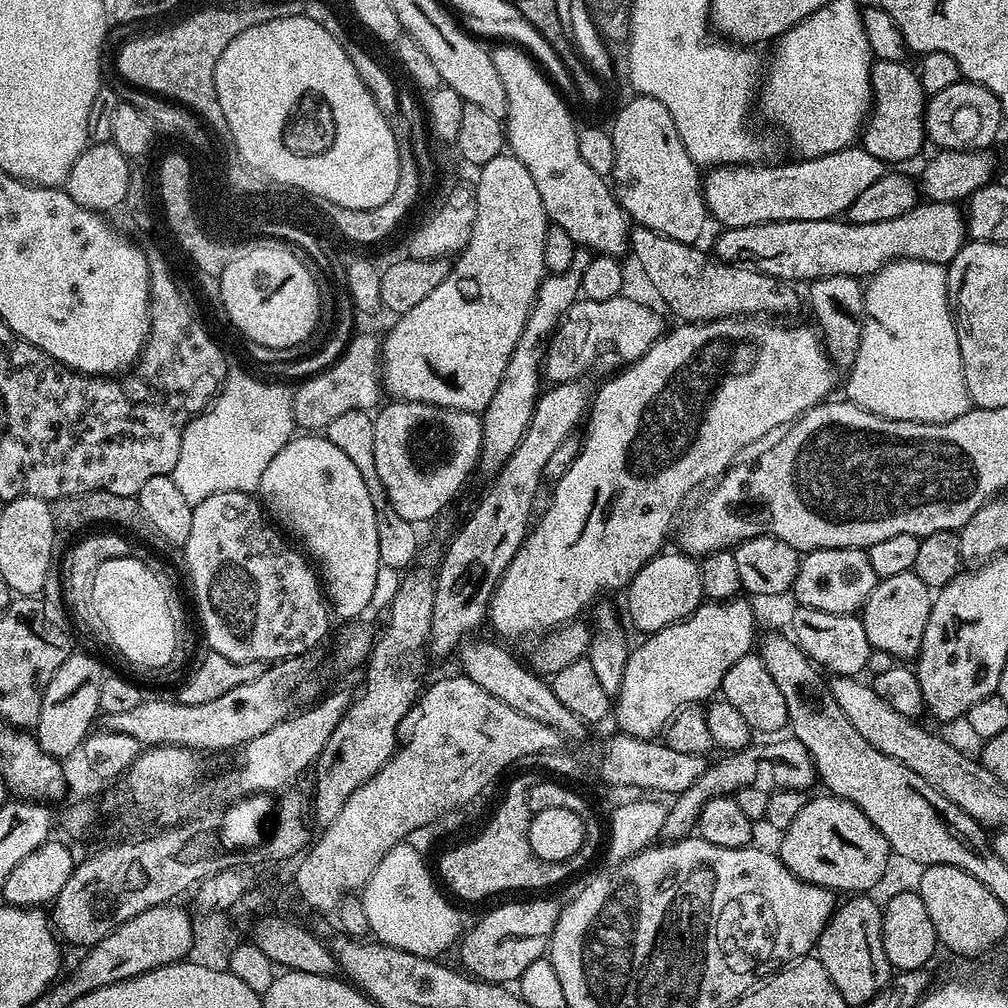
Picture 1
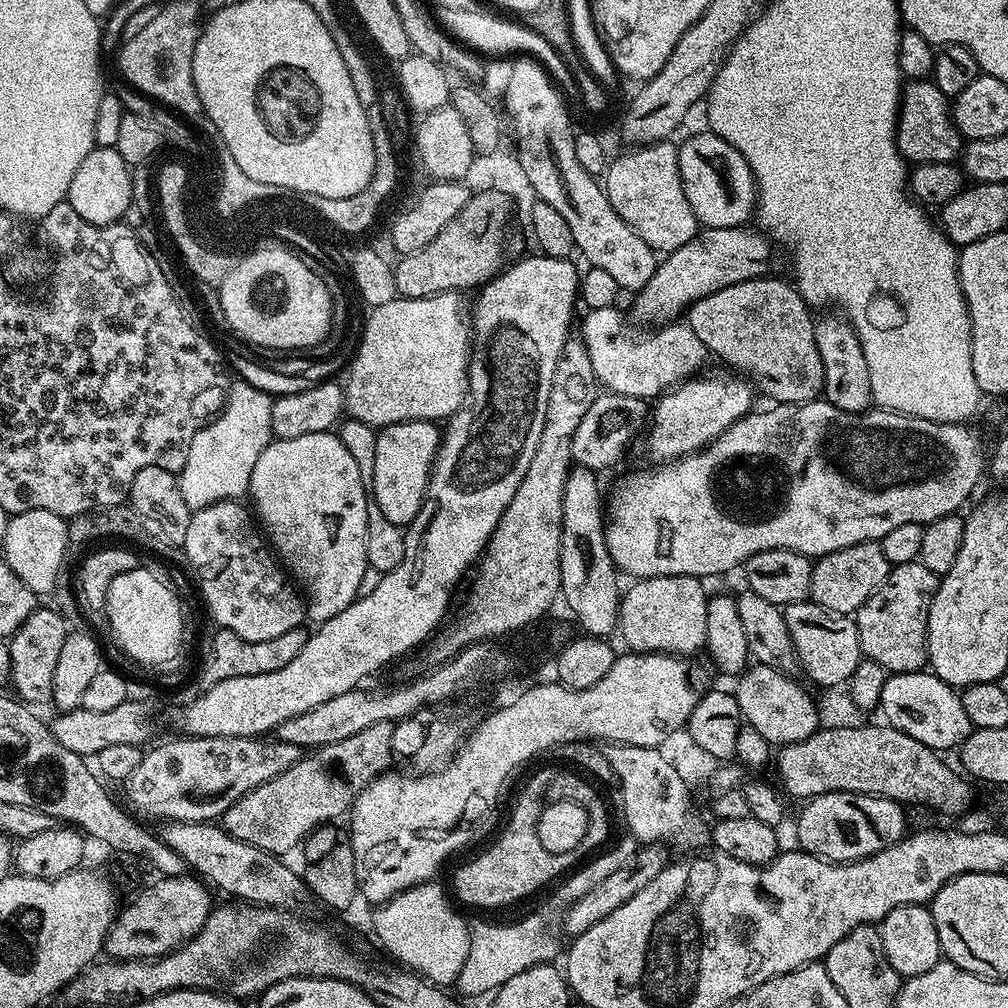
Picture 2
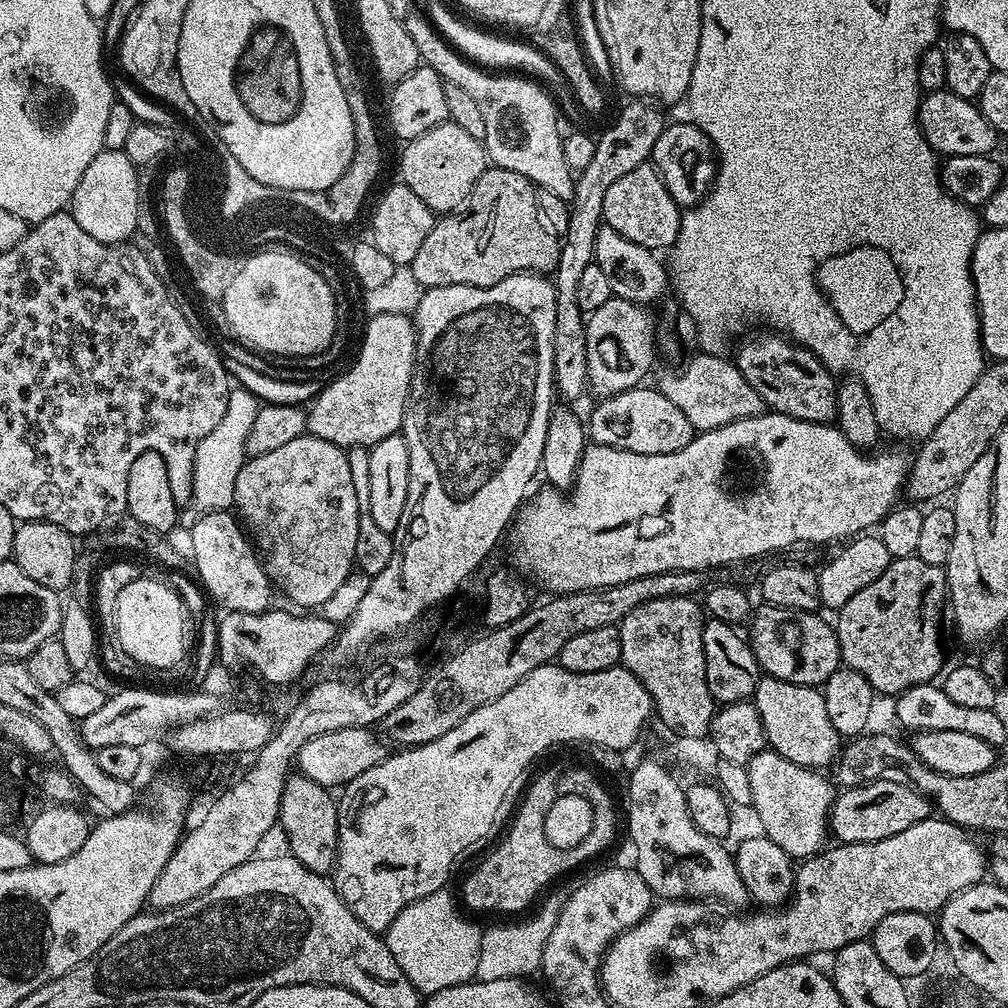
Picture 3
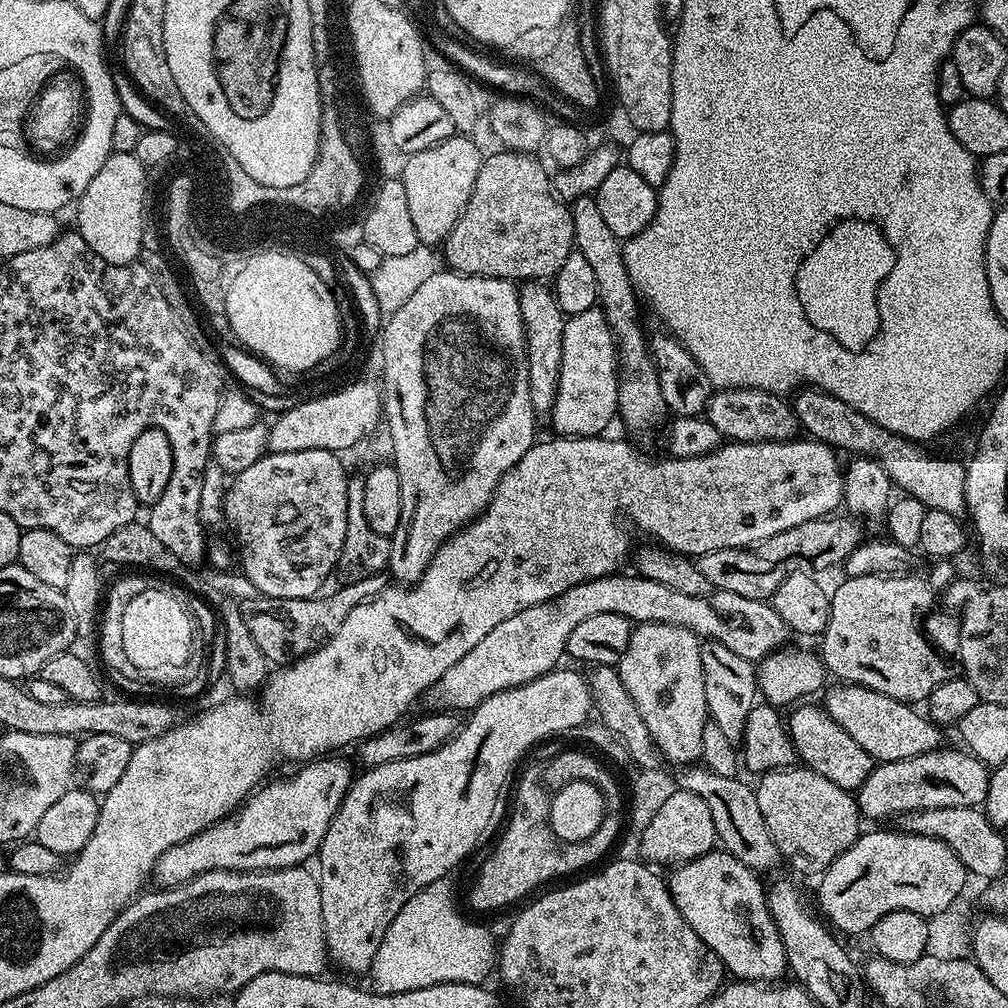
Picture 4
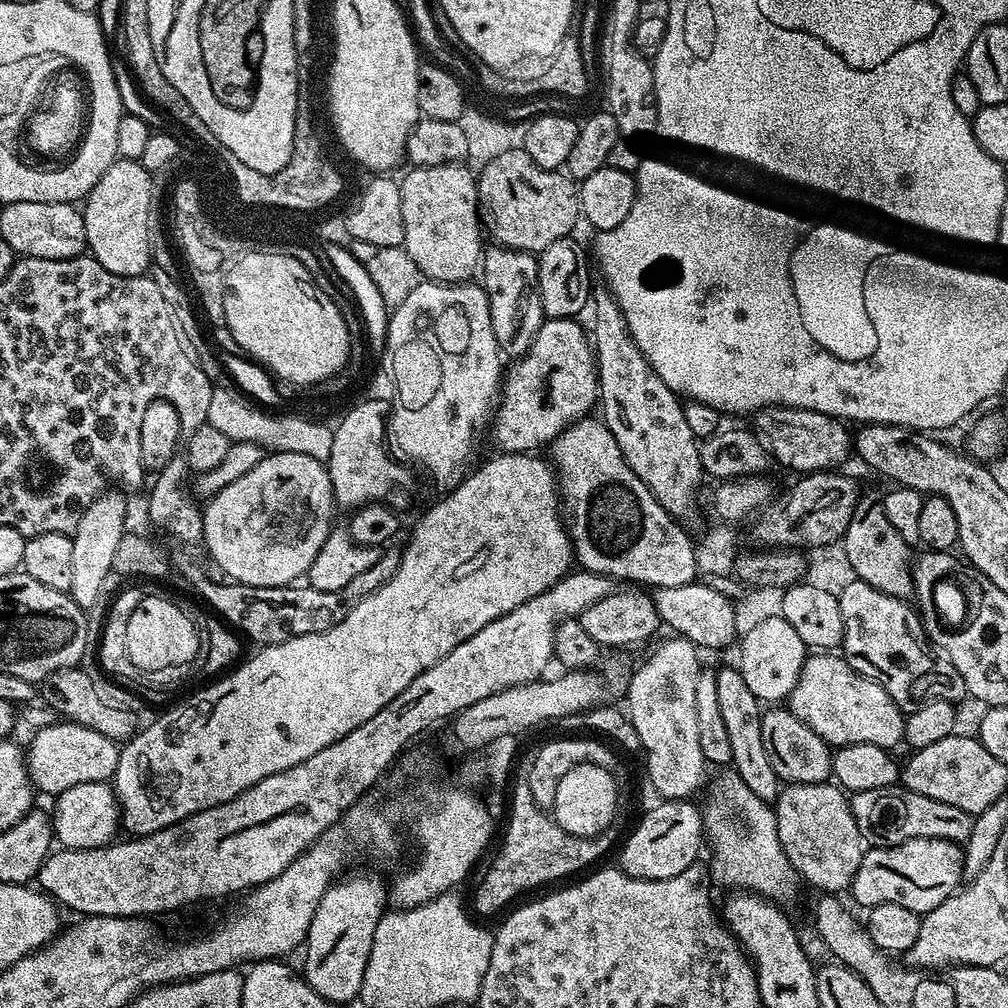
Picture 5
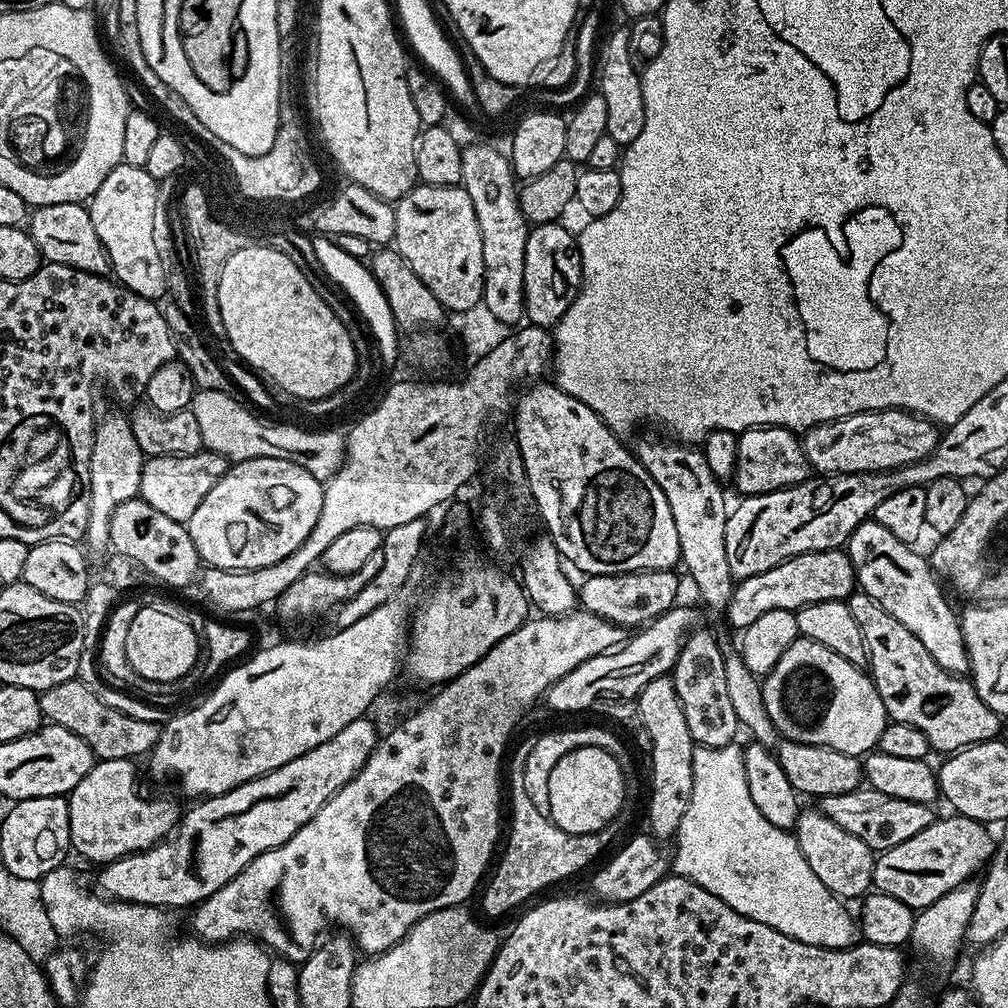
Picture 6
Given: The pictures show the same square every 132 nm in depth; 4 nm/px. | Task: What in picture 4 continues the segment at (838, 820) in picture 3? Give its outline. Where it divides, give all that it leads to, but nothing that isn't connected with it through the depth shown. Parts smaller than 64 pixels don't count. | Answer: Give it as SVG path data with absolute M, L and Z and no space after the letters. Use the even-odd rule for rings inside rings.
M941 746L935 752L927 752L914 758L877 763L870 778L866 778L864 785L855 793L861 817L865 821L884 820L887 816L899 818L905 812L930 810L938 806L974 808L983 805L988 793L989 765L983 764L971 752L957 748Z

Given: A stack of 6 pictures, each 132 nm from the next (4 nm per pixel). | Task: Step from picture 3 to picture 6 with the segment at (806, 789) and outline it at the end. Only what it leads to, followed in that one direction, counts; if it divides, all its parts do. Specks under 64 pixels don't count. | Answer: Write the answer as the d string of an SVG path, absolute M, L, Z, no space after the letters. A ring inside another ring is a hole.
M819 810L801 811L794 835L802 850L802 858L806 858L810 870L814 870L814 875L826 885L826 890L830 890L845 902L851 902L852 899L855 901L863 897L872 888L876 856L873 848L866 846L862 838L854 838L854 834L830 822L830 818L826 818L826 814Z

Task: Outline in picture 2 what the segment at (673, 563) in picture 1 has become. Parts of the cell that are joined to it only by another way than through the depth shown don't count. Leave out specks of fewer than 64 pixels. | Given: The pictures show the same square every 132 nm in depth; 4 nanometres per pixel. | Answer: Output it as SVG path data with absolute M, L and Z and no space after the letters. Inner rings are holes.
M645 576L637 579L635 582L623 589L620 597L620 615L618 617L618 636L621 636L629 645L627 646L633 652L662 652L681 658L692 658L696 651L704 648L704 639L706 638L706 606L708 605L709 593L704 593L704 588L699 579L694 576Z

